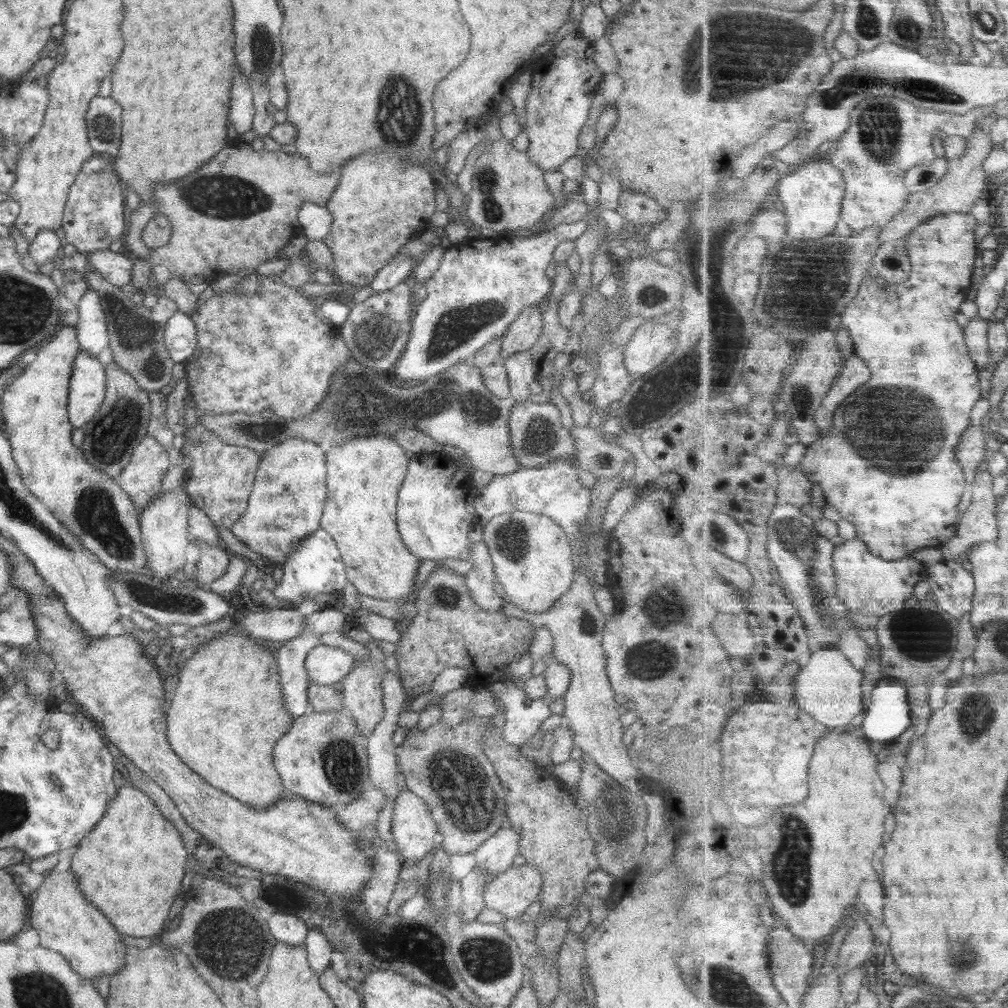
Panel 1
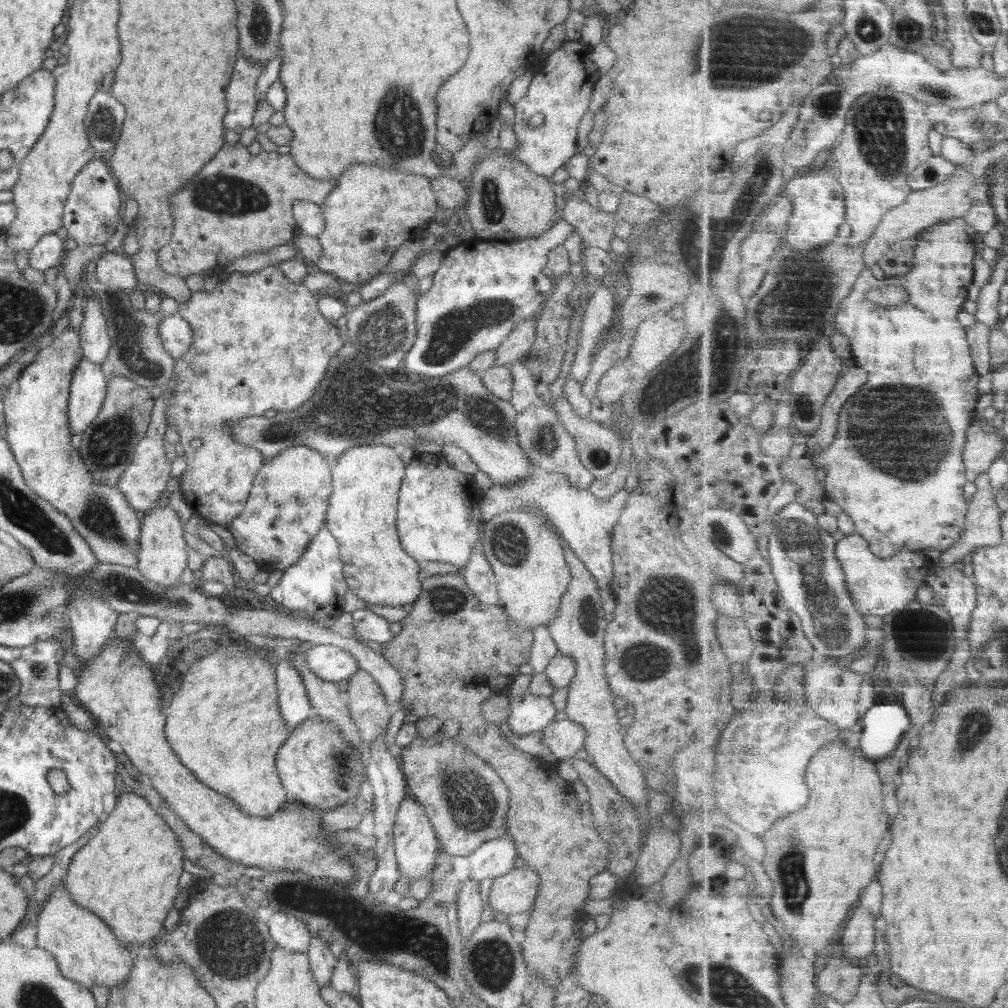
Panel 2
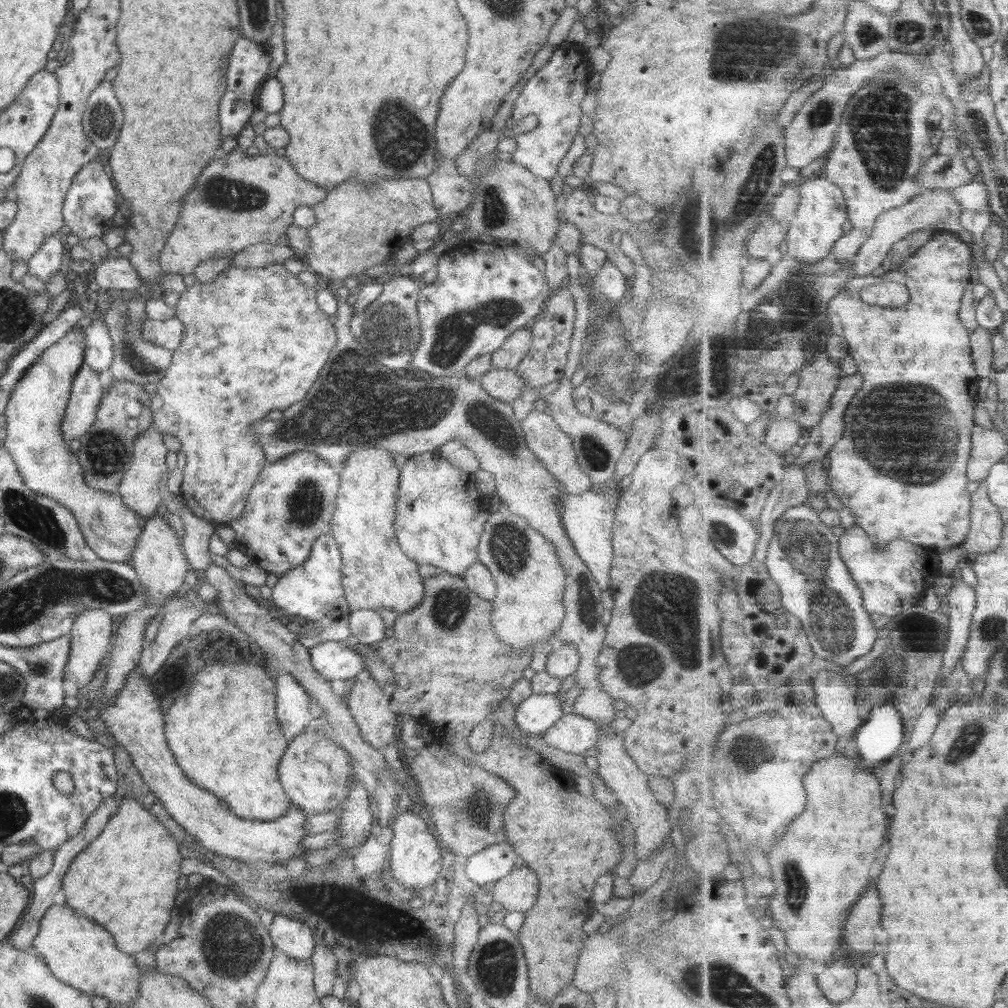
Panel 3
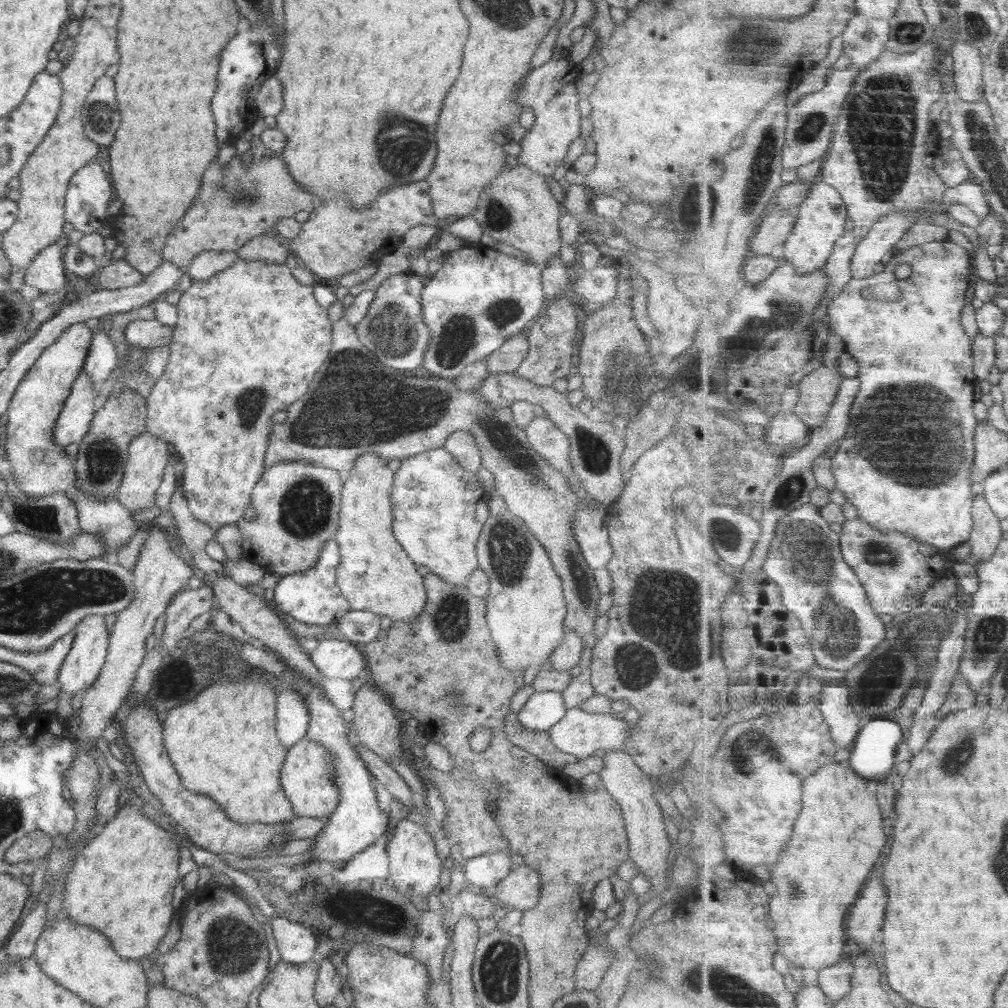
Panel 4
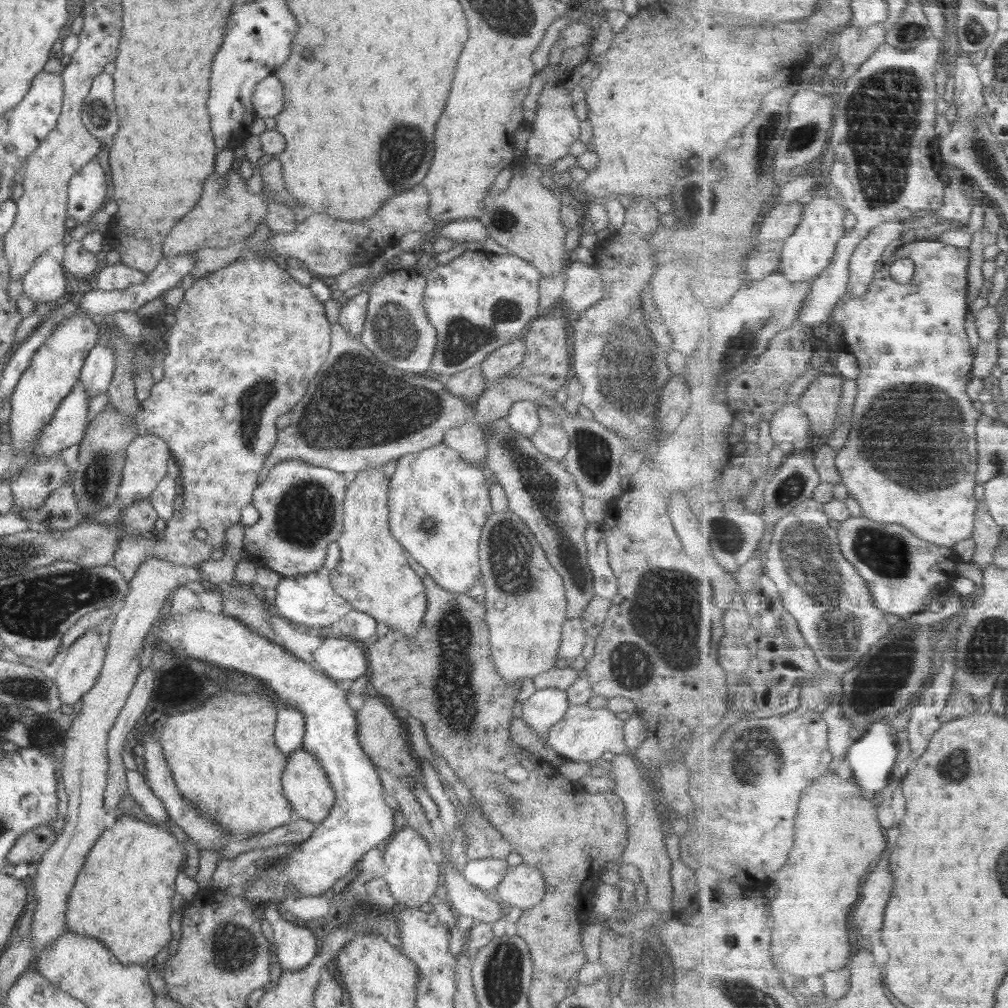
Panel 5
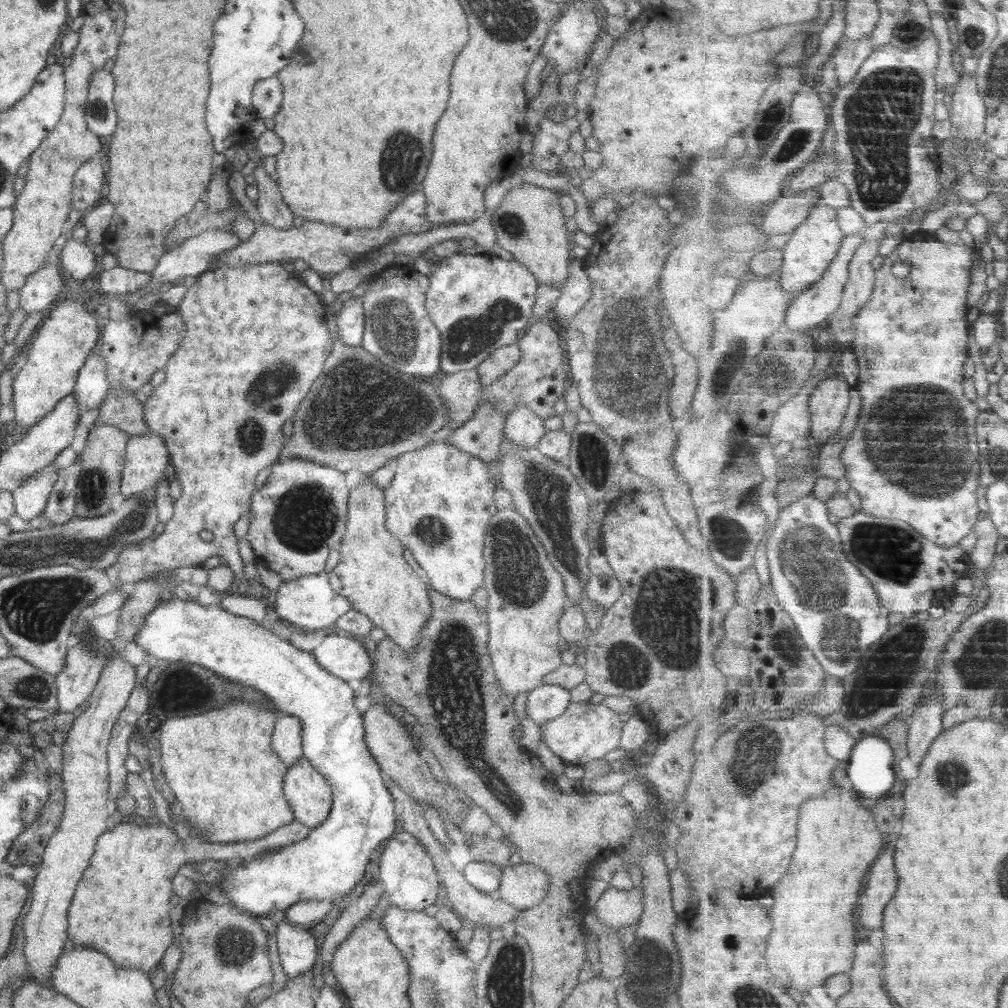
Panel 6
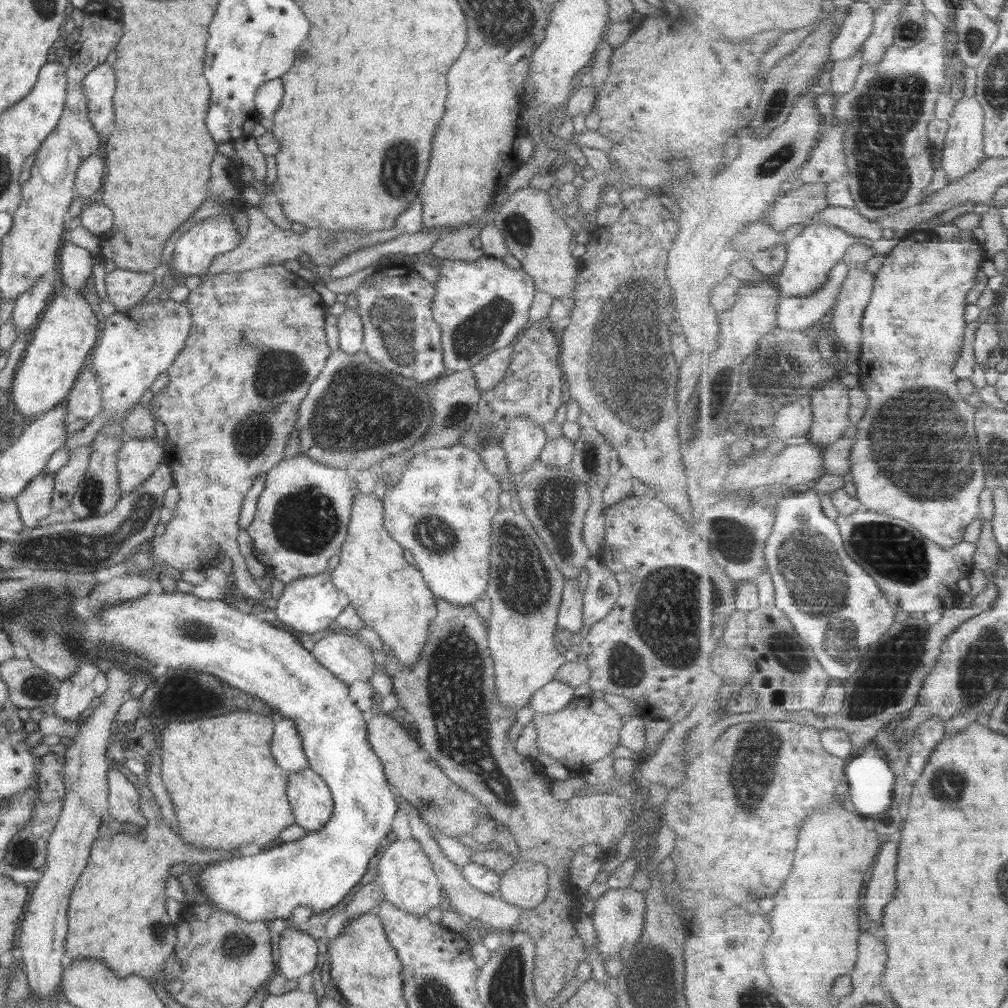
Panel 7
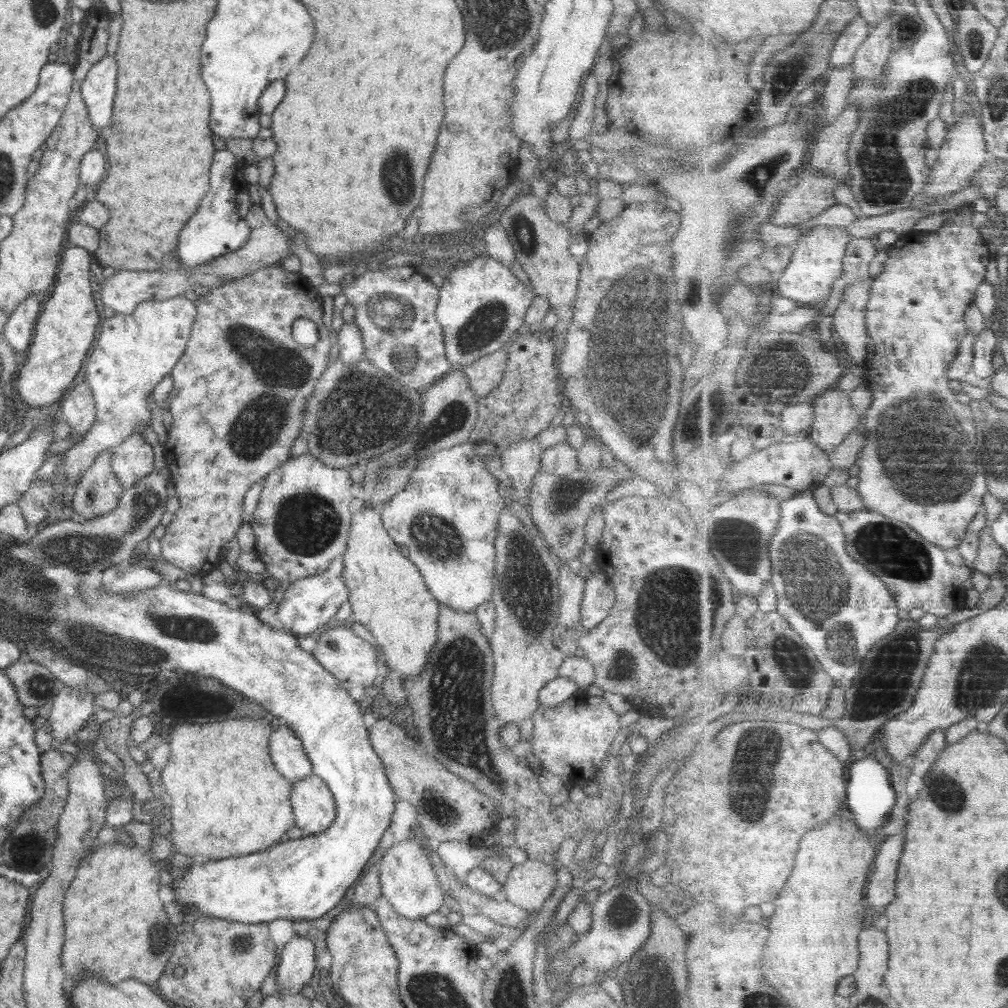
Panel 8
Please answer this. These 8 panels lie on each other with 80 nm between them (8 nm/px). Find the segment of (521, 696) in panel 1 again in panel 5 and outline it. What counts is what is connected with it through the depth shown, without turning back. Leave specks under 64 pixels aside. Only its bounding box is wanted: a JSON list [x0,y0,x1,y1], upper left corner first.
[521,688,569,743]

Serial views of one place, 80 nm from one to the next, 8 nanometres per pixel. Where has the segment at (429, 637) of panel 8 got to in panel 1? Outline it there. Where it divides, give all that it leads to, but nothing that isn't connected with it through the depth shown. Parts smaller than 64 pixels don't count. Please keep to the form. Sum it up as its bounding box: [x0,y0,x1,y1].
[320,433,421,600]

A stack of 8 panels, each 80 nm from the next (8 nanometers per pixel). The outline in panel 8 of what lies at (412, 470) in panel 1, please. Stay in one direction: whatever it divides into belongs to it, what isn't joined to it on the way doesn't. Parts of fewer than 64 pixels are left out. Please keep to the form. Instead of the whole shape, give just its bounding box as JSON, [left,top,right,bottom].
[379,441,505,614]

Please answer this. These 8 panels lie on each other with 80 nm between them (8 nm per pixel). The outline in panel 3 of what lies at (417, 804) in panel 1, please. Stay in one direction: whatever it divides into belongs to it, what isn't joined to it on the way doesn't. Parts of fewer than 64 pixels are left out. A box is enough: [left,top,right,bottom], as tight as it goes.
[389,810,444,890]

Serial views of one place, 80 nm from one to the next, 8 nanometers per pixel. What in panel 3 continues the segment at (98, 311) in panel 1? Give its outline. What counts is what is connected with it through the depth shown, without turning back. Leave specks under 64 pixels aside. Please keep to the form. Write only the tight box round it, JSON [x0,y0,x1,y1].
[83,315,114,375]

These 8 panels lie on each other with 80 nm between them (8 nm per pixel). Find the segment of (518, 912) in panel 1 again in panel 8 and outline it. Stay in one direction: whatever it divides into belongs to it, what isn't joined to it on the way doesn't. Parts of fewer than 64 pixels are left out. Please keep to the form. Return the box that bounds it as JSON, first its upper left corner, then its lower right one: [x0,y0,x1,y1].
[501,858,557,912]

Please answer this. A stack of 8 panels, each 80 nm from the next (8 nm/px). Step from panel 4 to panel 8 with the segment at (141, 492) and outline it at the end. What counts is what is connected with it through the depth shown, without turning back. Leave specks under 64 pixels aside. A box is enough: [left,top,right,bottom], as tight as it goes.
[111,433,154,489]

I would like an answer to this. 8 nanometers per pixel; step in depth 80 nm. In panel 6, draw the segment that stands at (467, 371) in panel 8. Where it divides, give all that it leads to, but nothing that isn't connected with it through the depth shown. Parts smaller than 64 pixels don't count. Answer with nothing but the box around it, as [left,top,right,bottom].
[476,345,521,386]

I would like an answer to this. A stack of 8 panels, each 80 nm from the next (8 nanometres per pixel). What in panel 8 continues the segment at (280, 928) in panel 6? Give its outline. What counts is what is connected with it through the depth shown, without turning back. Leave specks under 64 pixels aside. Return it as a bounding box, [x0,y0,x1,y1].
[277,934,322,995]

